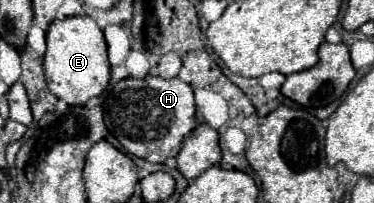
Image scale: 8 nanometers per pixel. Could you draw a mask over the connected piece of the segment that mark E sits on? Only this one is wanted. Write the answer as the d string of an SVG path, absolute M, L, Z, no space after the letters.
M67 16L55 20L47 30L47 50L43 54L49 90L67 104L85 104L99 96L109 82L107 40L97 22L89 16Z

